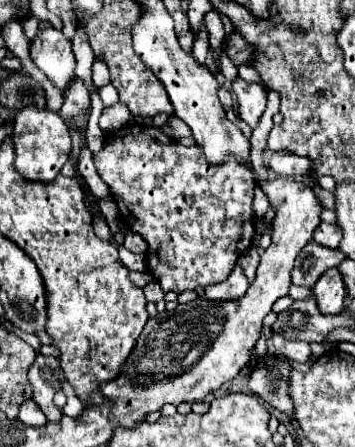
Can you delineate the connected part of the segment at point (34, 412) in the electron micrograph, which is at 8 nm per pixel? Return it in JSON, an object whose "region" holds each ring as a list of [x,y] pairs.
{"region":[[[27,399],[27,401],[21,405],[21,409],[19,409],[19,421],[21,421],[23,425],[29,425],[29,427],[41,427],[41,425],[47,423],[43,411],[35,405],[33,399]]]}

